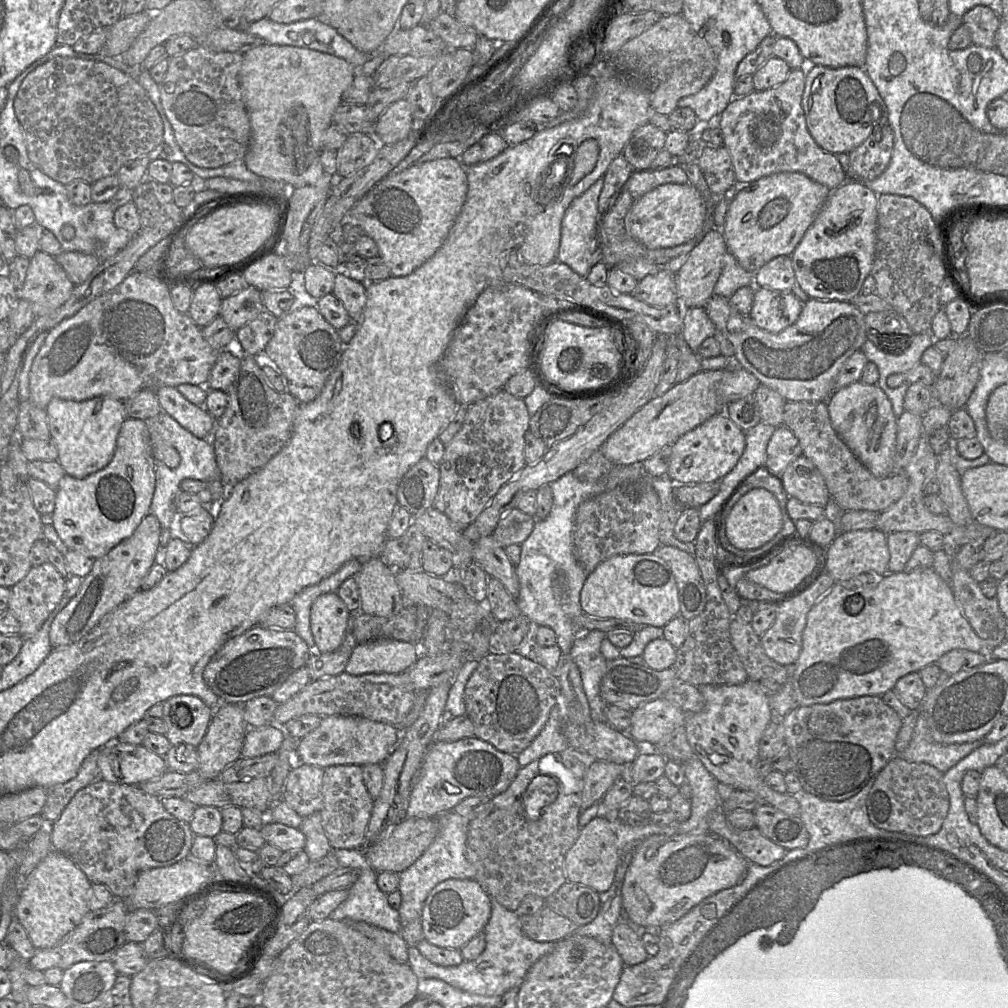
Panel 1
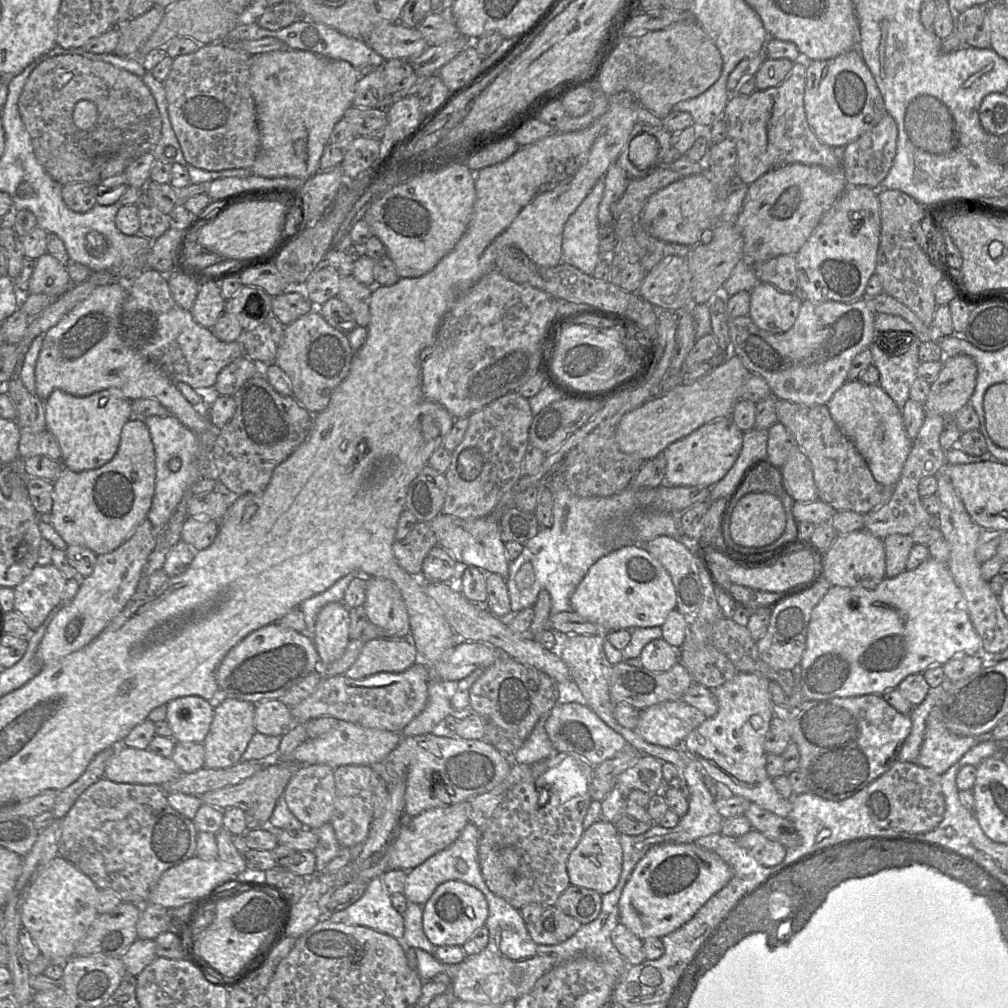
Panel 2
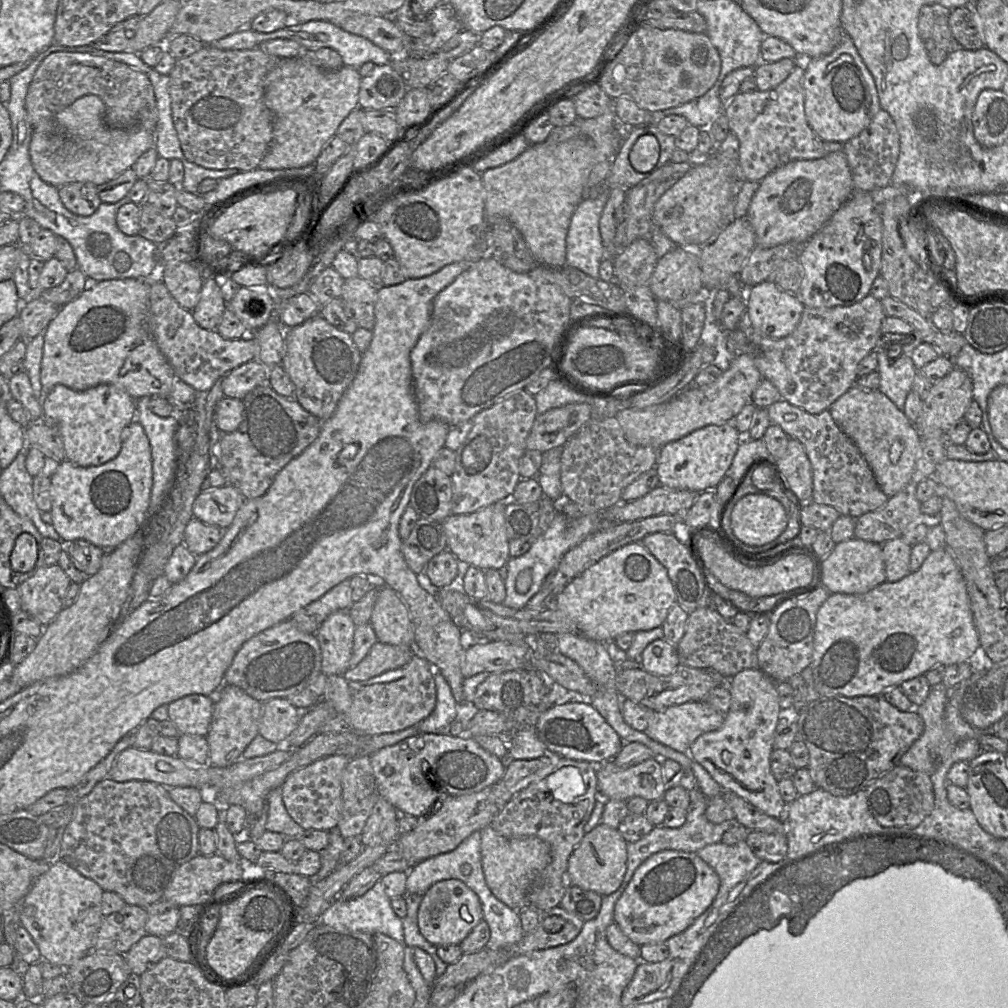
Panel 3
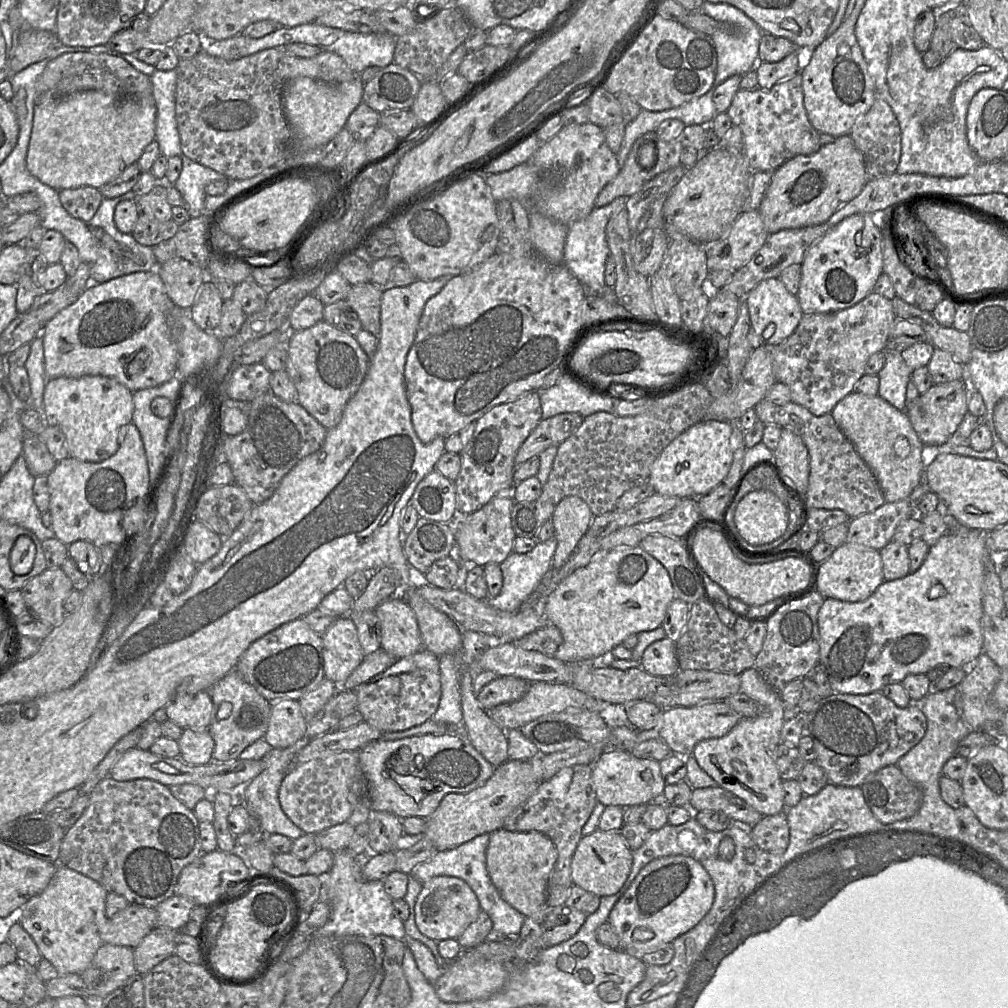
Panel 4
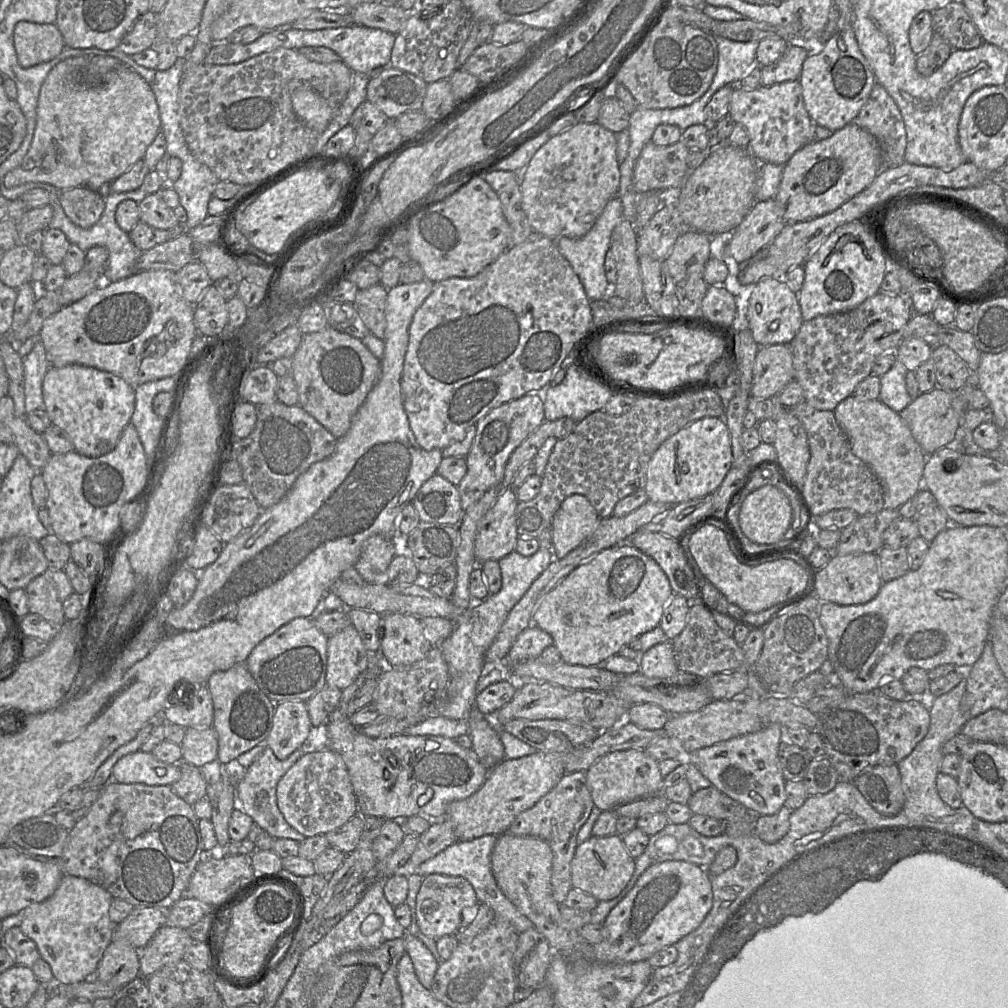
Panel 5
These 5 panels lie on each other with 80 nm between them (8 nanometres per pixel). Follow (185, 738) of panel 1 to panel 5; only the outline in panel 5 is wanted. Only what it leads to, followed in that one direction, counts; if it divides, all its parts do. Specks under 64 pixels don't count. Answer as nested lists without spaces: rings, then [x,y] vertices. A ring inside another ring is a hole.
[[[192,684],[194,691],[189,701],[183,705],[172,705],[171,697],[168,700],[165,712],[165,722],[180,725],[184,728],[209,728],[213,725],[214,707],[207,684]]]

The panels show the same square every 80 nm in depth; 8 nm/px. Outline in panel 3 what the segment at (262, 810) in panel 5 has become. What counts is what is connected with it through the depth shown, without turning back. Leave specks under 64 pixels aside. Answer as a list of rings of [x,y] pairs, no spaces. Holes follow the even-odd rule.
[[[281,787],[272,790],[267,800],[269,811],[265,826],[266,831],[279,833],[286,838],[303,834],[304,829],[291,818],[285,808]]]

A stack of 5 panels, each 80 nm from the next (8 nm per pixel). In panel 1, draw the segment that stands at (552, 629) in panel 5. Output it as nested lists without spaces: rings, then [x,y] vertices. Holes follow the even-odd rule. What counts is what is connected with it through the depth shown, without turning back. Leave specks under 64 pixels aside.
[[[654,553],[616,555],[600,563],[583,584],[580,605],[590,616],[628,620],[643,626],[664,627],[680,614],[671,568]]]

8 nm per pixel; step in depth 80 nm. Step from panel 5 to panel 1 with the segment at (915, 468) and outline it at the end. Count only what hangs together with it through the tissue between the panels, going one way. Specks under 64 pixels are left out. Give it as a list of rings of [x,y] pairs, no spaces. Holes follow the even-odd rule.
[[[856,381],[842,387],[828,398],[827,407],[836,433],[875,477],[897,474],[893,473],[897,417],[891,401],[877,384]]]

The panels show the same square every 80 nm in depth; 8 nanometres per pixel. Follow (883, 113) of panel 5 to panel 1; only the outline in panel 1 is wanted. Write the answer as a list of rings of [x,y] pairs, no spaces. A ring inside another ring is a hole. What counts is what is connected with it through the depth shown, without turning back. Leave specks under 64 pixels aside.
[[[887,123],[876,127],[868,138],[848,153],[847,180],[871,181],[887,168],[894,147],[894,133]]]

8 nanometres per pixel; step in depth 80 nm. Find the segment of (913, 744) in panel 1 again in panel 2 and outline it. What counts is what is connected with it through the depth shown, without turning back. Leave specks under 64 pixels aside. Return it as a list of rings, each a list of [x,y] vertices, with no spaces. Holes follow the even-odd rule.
[[[934,706],[926,726],[915,764],[941,775],[979,742],[991,739],[990,733],[957,736],[944,725],[940,706]]]

